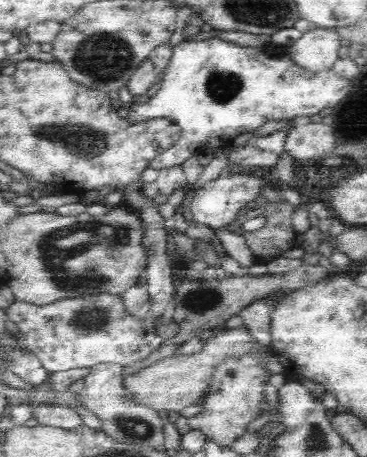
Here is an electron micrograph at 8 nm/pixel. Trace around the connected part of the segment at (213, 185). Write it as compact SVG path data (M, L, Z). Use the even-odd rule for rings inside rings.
M223 173L195 192L191 202L193 220L211 229L222 229L236 218L238 210L254 202L262 187L257 177Z

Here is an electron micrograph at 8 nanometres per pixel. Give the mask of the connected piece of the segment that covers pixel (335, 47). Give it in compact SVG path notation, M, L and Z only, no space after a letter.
M315 29L287 48L286 54L294 65L312 72L331 70L338 62L341 37L336 29Z

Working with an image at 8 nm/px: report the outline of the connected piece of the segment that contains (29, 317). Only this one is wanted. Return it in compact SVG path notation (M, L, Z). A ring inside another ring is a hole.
M94 290L78 296L66 296L50 304L38 306L14 301L8 308L9 319L16 323L26 342L25 350L33 352L41 360L49 373L66 372L70 369L88 369L102 363L112 363L123 368L123 374L129 374L129 368L146 359L163 344L164 338L158 336L149 317L134 316L128 312L121 294L107 290Z

